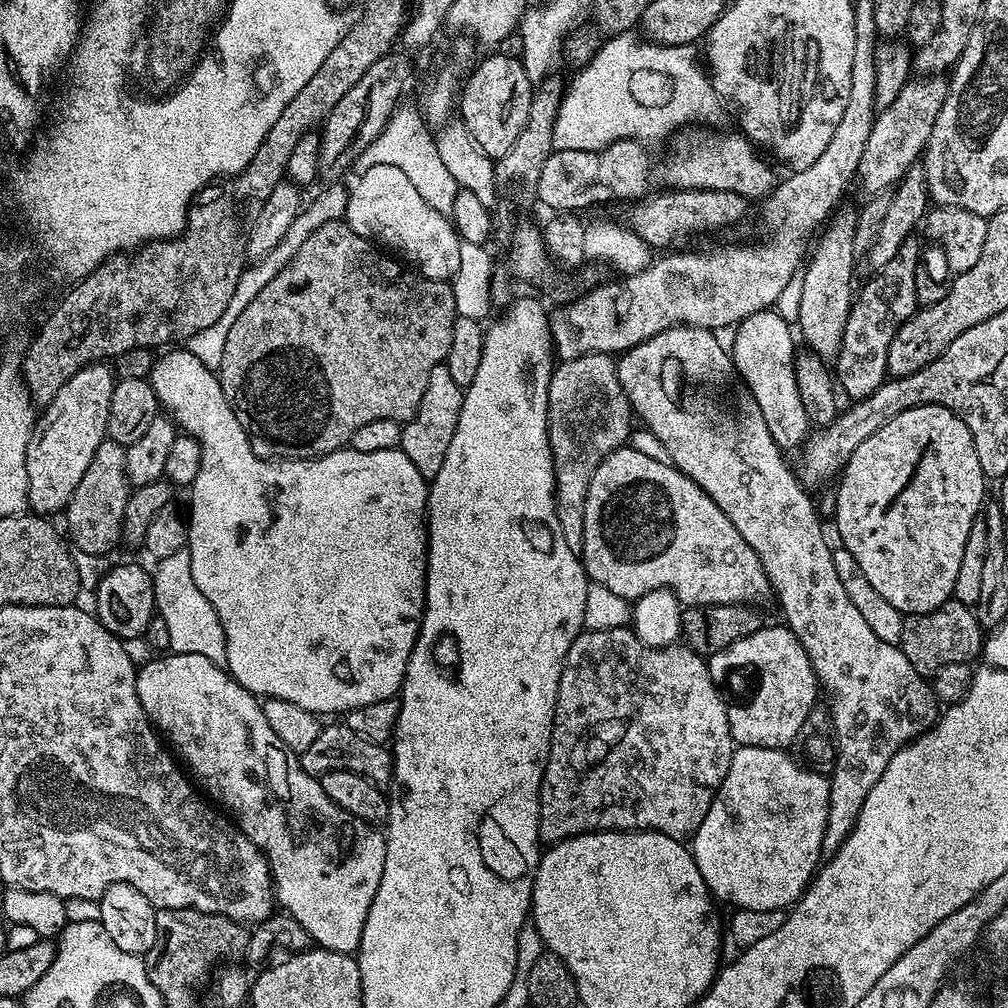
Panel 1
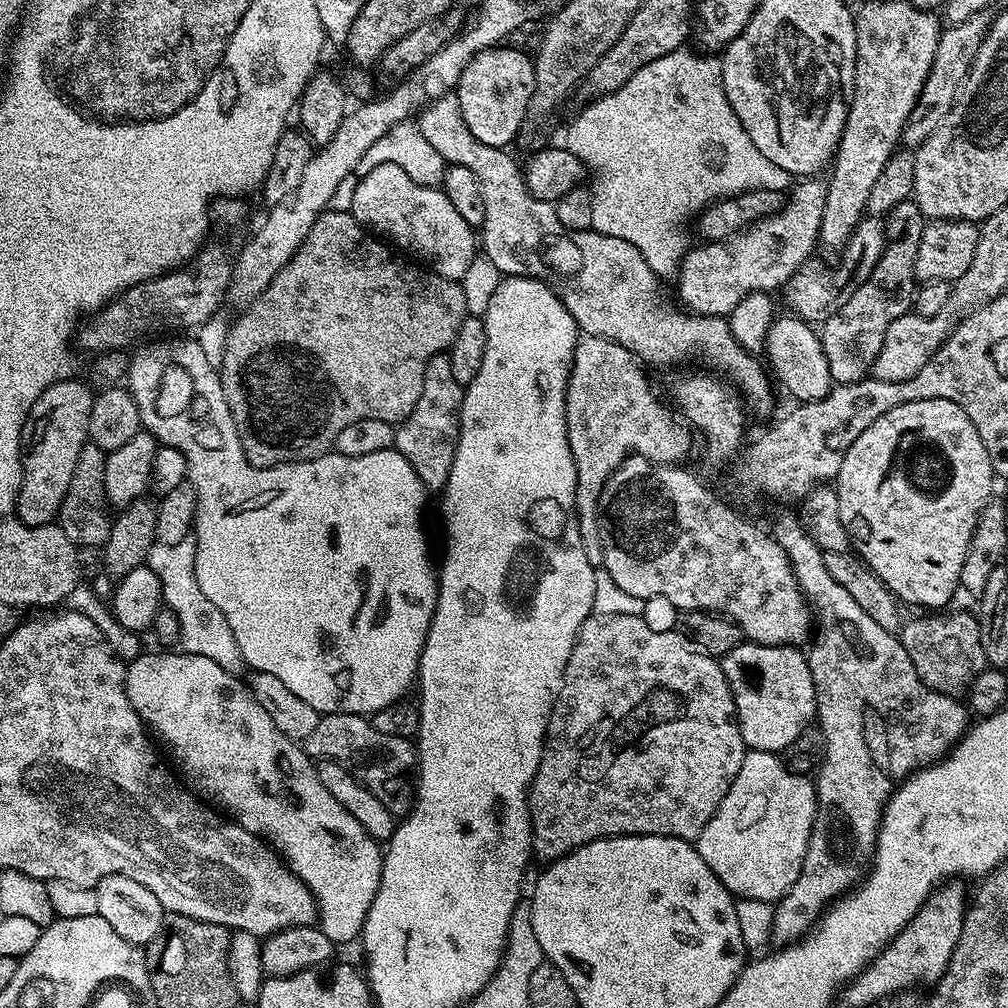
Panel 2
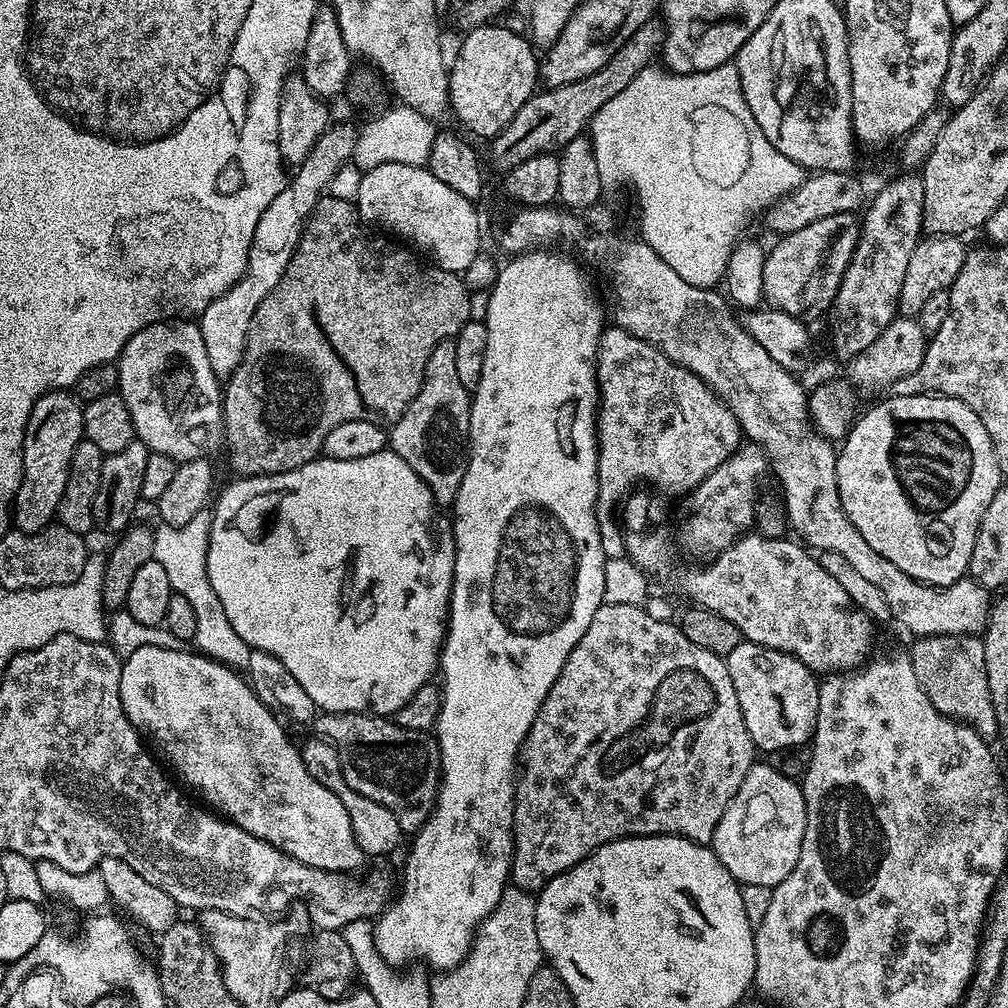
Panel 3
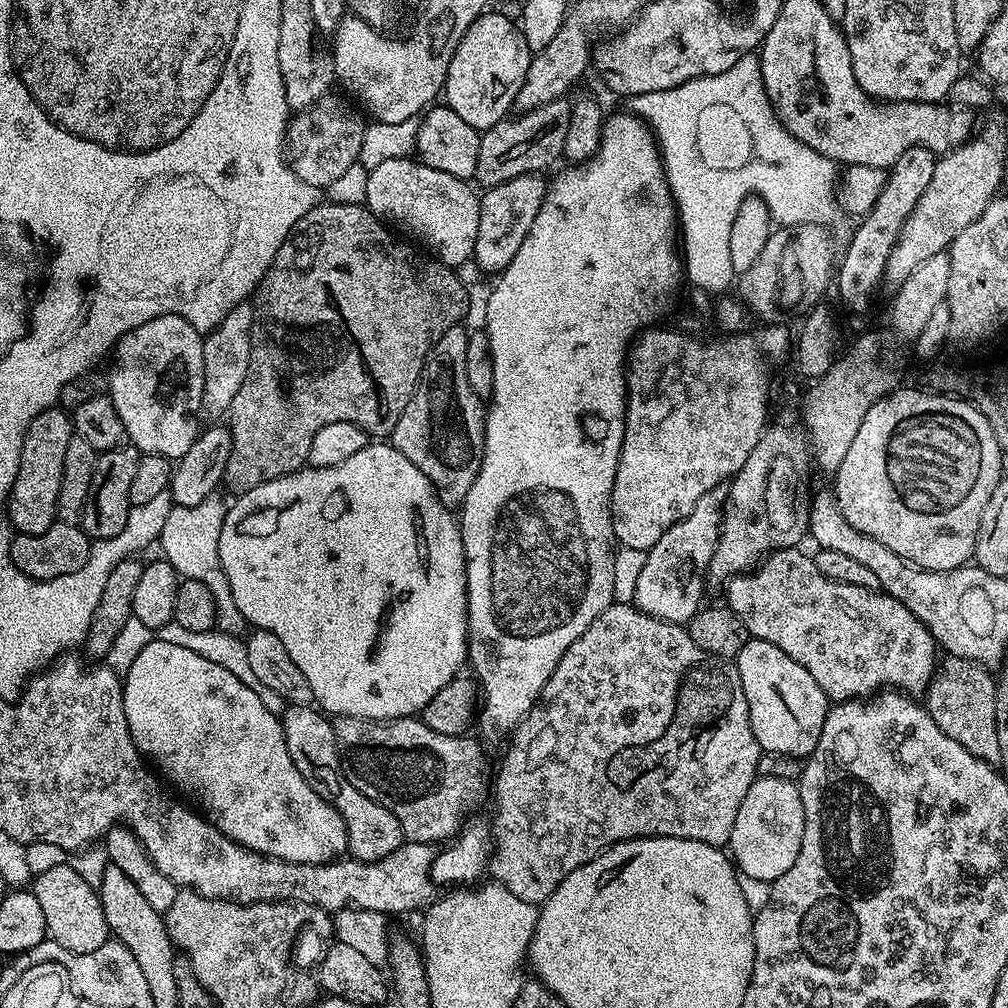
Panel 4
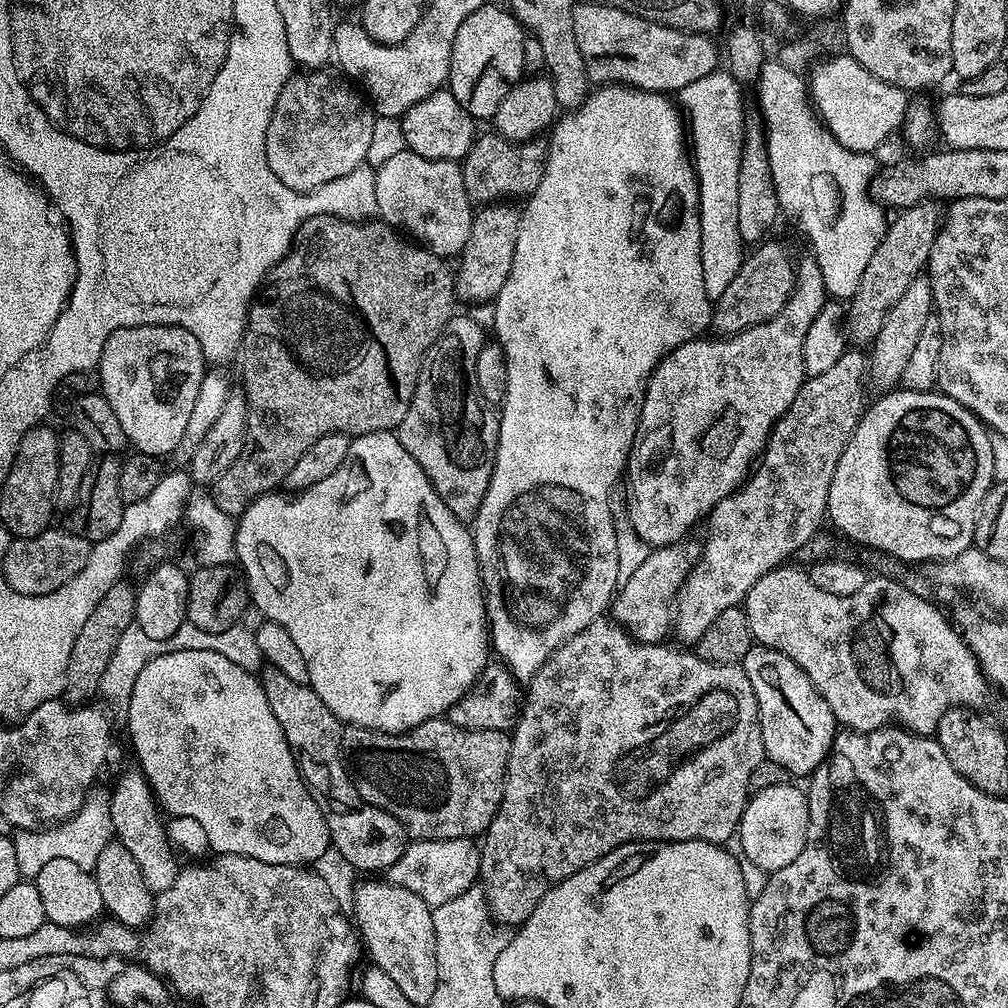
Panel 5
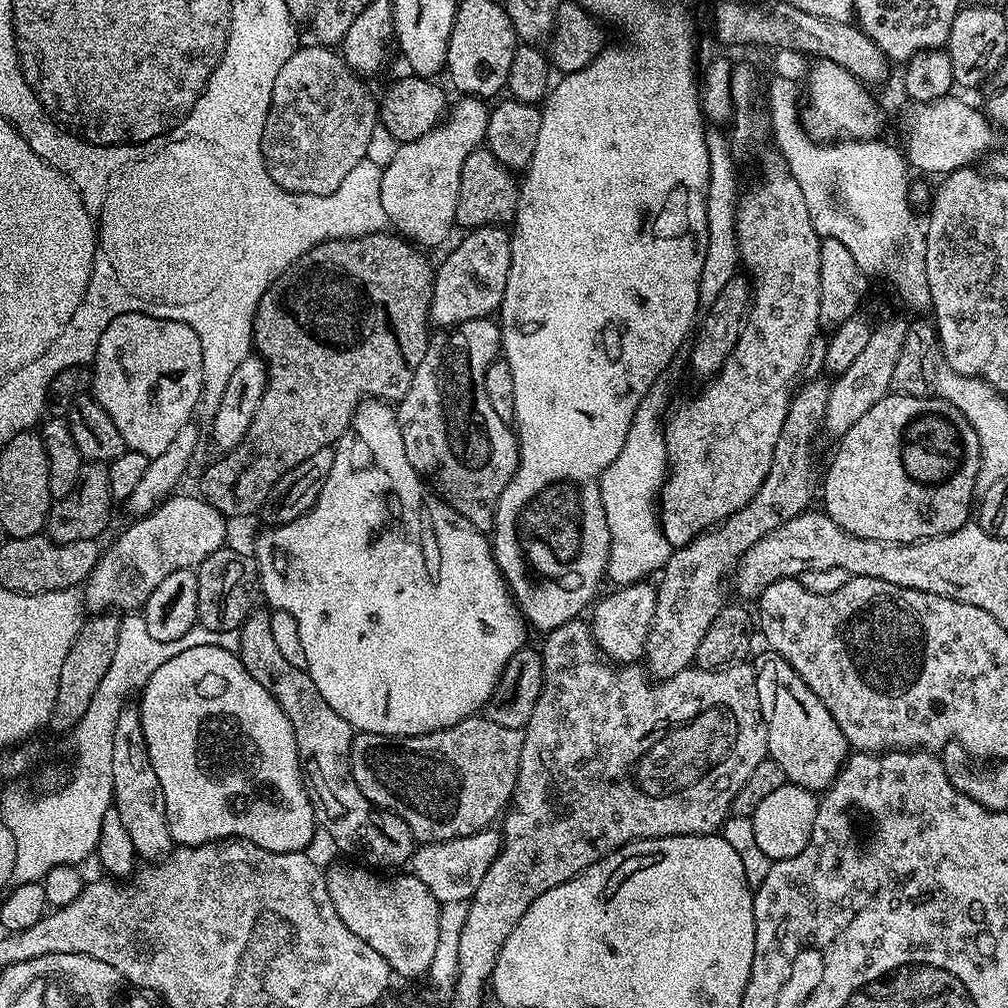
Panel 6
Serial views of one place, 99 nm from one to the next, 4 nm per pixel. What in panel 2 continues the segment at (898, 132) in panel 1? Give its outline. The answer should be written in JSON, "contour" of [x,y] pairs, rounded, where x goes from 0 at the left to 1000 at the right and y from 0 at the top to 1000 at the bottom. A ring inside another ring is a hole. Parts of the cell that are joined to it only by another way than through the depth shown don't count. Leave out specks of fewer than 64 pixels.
{"contour":[[[979,11],[966,14],[962,18],[945,23],[944,28],[938,27],[933,34],[931,50],[927,50],[927,62],[923,65],[923,73],[915,85],[915,93],[903,113],[901,123],[897,127],[896,142],[901,145],[912,145],[917,142],[924,131],[938,117],[938,113],[948,104],[948,92],[952,90],[960,75],[962,65],[966,62],[966,54],[970,54],[970,46],[980,33],[982,16]]]}

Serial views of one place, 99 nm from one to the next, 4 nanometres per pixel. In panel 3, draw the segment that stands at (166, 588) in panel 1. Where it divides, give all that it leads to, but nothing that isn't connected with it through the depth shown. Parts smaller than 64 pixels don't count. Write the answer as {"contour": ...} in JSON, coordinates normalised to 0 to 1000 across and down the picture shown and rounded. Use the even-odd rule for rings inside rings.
{"contour":[[[203,506],[192,510],[192,514],[188,514],[188,518],[185,518],[183,522],[169,522],[160,519],[154,525],[155,533],[153,534],[153,550],[151,554],[157,558],[157,562],[161,562],[161,565],[165,565],[165,573],[169,573],[169,581],[172,588],[181,593],[185,593],[185,597],[188,597],[188,601],[192,604],[192,613],[194,615],[194,624],[192,625],[192,639],[201,650],[206,651],[210,655],[215,655],[218,659],[223,659],[225,663],[231,665],[245,664],[248,657],[248,649],[251,643],[244,637],[240,637],[240,632],[232,625],[232,621],[228,621],[228,613],[224,613],[224,605],[220,605],[220,597],[216,597],[216,589],[212,589],[212,581],[208,581],[208,573],[204,569],[204,546],[208,538],[208,522],[210,521],[210,509]]]}

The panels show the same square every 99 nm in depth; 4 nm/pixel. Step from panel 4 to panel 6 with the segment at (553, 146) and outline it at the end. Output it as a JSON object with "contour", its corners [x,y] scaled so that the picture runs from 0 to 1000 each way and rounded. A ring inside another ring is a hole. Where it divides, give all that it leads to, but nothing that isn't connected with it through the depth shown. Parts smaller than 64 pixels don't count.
{"contour":[[[482,145],[470,148],[458,161],[458,177],[454,185],[454,204],[452,205],[452,222],[460,228],[481,226],[487,222],[504,224],[511,219],[514,208],[516,185],[513,176]]]}

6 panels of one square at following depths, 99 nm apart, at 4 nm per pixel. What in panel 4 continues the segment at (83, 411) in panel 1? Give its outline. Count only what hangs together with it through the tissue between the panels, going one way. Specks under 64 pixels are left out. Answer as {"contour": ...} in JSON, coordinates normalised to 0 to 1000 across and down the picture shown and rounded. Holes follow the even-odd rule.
{"contour":[[[59,403],[42,407],[26,427],[18,470],[8,492],[8,513],[19,531],[42,530],[57,515],[56,499],[62,482],[62,458],[65,458],[65,442],[73,431],[70,412]]]}

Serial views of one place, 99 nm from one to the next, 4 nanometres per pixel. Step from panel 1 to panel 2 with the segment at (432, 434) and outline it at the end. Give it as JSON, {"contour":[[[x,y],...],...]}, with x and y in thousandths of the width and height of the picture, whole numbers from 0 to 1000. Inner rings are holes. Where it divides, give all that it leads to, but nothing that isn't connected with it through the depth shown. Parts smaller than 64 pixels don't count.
{"contour":[[[438,351],[427,355],[423,371],[419,375],[419,395],[415,403],[393,425],[393,447],[411,462],[411,470],[421,480],[422,485],[438,486],[442,474],[446,474],[446,462],[450,462],[450,450],[456,430],[456,404],[460,398],[461,382],[454,380],[446,364],[446,355]]]}

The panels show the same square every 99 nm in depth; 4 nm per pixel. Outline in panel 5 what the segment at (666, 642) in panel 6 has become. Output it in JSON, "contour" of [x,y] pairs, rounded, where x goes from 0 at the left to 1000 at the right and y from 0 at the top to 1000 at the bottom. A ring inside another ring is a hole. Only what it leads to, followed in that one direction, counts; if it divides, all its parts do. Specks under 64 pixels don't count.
{"contour":[[[839,347],[827,363],[821,367],[815,367],[810,372],[803,372],[796,384],[792,387],[792,391],[788,395],[788,399],[784,399],[784,403],[780,407],[780,411],[776,411],[776,415],[772,415],[772,419],[766,424],[766,429],[762,432],[762,437],[758,440],[758,446],[754,449],[744,471],[739,475],[734,483],[730,484],[720,494],[716,494],[716,498],[712,498],[706,503],[705,508],[700,513],[702,519],[702,529],[698,532],[698,544],[693,545],[692,555],[689,562],[687,563],[683,572],[679,574],[679,580],[676,581],[674,587],[671,588],[669,596],[669,627],[671,623],[671,631],[676,635],[674,638],[679,641],[688,641],[696,633],[696,629],[700,629],[704,617],[708,617],[708,613],[712,613],[712,609],[716,609],[716,605],[721,603],[733,603],[738,598],[738,594],[742,591],[742,586],[748,581],[748,577],[752,577],[752,573],[756,573],[756,569],[763,567],[765,563],[775,563],[779,559],[781,552],[792,547],[793,544],[798,545],[805,539],[813,527],[813,519],[818,519],[819,509],[821,506],[821,491],[823,490],[823,474],[827,472],[827,466],[831,462],[831,454],[835,450],[835,446],[839,442],[839,438],[847,431],[847,427],[851,423],[853,414],[859,408],[859,396],[857,397],[857,377],[859,381],[859,370],[862,368],[863,361],[853,347]]]}

